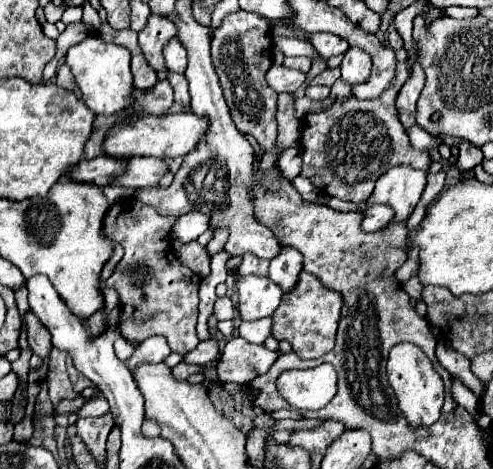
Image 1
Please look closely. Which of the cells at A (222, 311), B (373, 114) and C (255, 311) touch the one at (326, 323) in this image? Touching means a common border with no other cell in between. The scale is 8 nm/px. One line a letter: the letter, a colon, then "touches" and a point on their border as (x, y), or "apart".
A: apart
B: apart
C: touches (278, 306)

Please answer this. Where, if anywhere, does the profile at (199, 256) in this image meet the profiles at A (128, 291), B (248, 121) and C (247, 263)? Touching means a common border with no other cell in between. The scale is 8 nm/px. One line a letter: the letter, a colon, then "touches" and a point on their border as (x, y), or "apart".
A: touches (177, 256)
B: apart
C: apart

